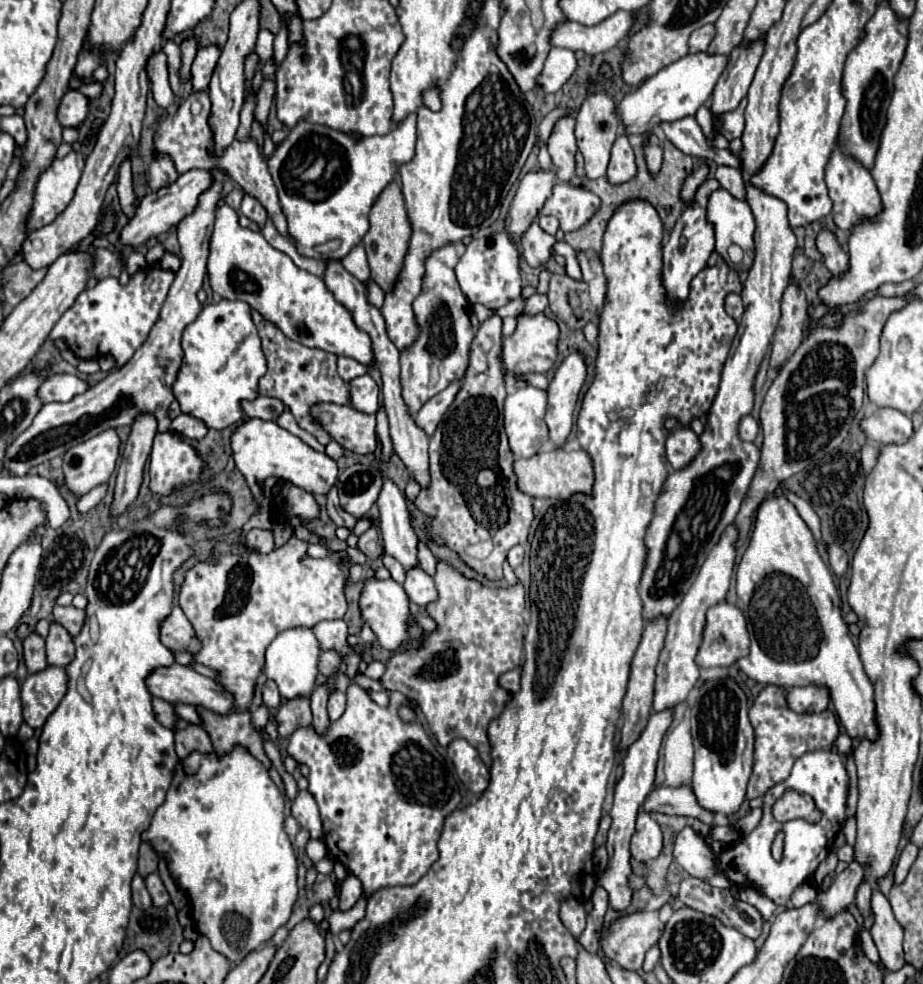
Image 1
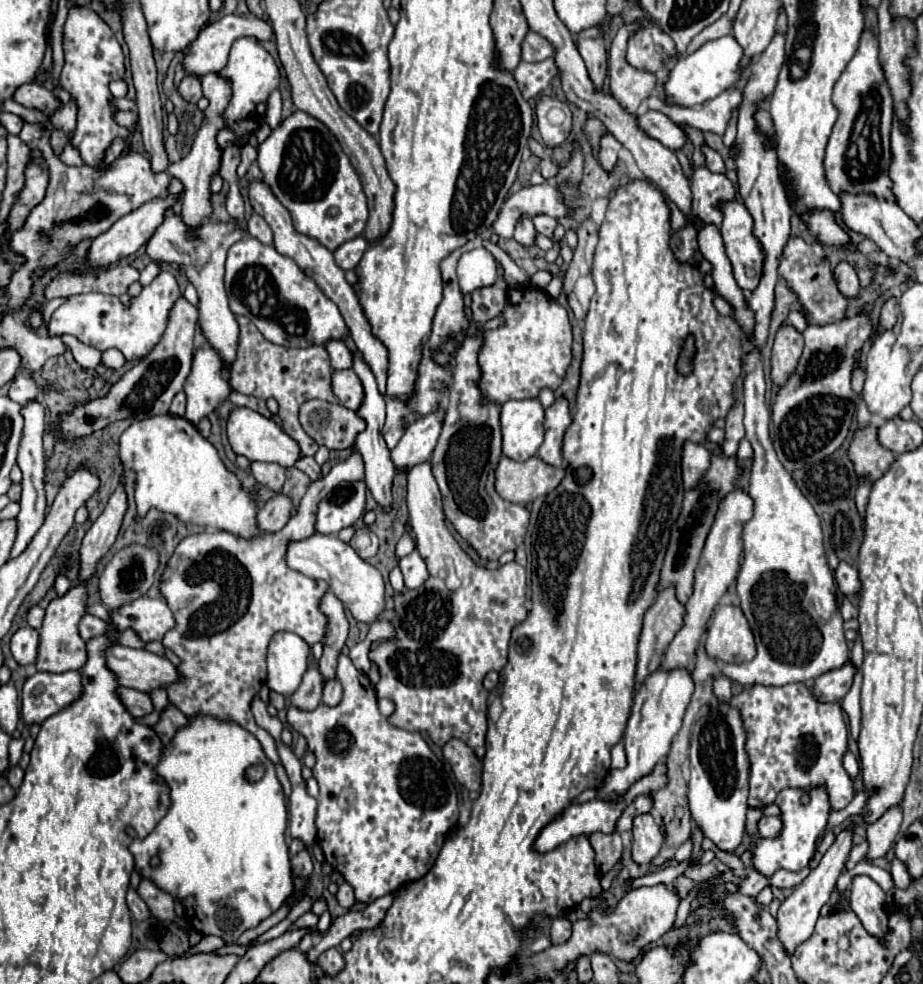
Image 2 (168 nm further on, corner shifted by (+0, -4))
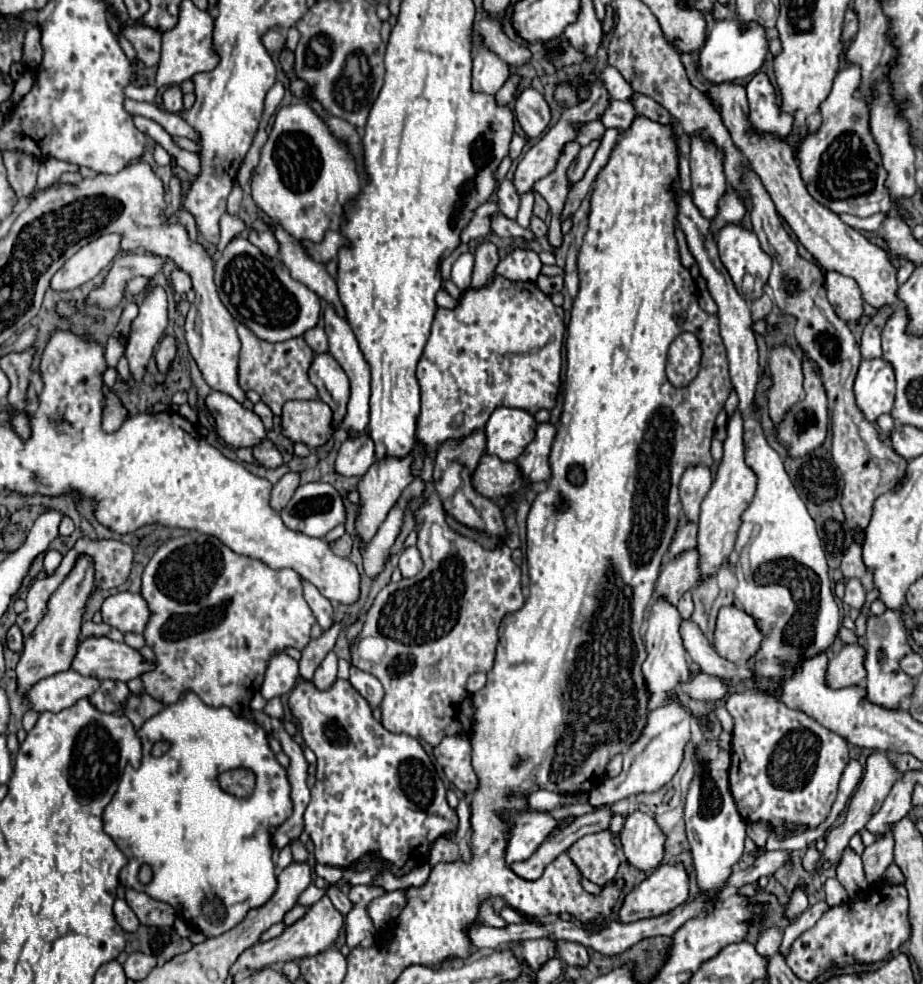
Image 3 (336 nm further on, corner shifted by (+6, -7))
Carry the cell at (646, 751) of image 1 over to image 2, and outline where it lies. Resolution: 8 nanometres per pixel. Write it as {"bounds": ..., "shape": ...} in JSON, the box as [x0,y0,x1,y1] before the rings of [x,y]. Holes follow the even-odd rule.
{"bounds":[597,669,693,799],"shape":[[[657,669],[645,677],[639,691],[635,693],[633,711],[625,729],[625,751],[627,751],[627,767],[625,769],[611,769],[603,781],[603,785],[597,789],[597,797],[601,799],[615,799],[615,795],[623,795],[627,787],[647,775],[661,759],[669,753],[671,739],[681,729],[681,721],[685,715],[685,707],[689,705],[689,699],[693,695],[693,679],[687,669]]]}

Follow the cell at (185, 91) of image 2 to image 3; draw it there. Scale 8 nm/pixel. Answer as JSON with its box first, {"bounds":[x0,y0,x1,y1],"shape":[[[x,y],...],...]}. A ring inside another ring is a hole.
{"bounds":[163,86,183,112],"shape":[[[169,86],[163,94],[163,104],[169,112],[181,112],[183,110],[183,92],[179,86]]]}

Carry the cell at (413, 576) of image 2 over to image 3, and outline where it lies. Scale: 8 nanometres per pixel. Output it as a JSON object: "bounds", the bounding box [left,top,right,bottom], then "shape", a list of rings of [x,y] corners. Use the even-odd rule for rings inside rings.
{"bounds":[399,546,423,578],"shape":[[[413,546],[413,548],[405,548],[399,556],[399,570],[403,574],[403,578],[413,578],[421,572],[423,568],[423,562],[421,562],[421,556],[419,556],[419,550]]]}

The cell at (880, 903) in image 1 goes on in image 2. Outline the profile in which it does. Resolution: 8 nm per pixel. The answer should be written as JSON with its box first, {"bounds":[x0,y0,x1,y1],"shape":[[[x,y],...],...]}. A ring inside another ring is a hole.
{"bounds":[851,875,887,937],"shape":[[[855,875],[851,881],[851,909],[861,919],[863,927],[877,937],[887,931],[887,901],[883,889],[867,875]]]}

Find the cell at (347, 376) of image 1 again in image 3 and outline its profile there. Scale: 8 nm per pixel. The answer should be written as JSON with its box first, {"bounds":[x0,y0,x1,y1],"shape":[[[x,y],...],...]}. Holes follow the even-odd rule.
{"bounds":[303,326,329,354],"shape":[[[315,326],[313,330],[307,330],[303,338],[313,348],[315,354],[327,354],[329,352],[329,344],[327,344],[327,336],[325,336],[323,326]]]}

